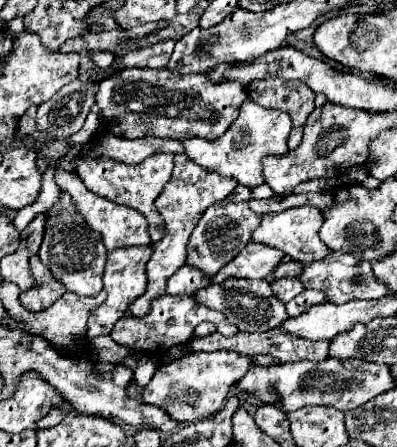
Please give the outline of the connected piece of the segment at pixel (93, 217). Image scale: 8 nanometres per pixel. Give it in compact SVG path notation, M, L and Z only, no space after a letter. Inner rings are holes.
M65 169L55 171L55 183L61 191L71 195L77 213L87 221L87 225L93 227L93 231L101 233L107 251L113 251L113 249L119 249L119 247L133 247L133 245L137 245L137 247L139 245L151 245L151 239L149 239L149 233L147 233L147 221L135 209L125 207L125 205L115 205L113 201L91 193L77 175L73 175Z

